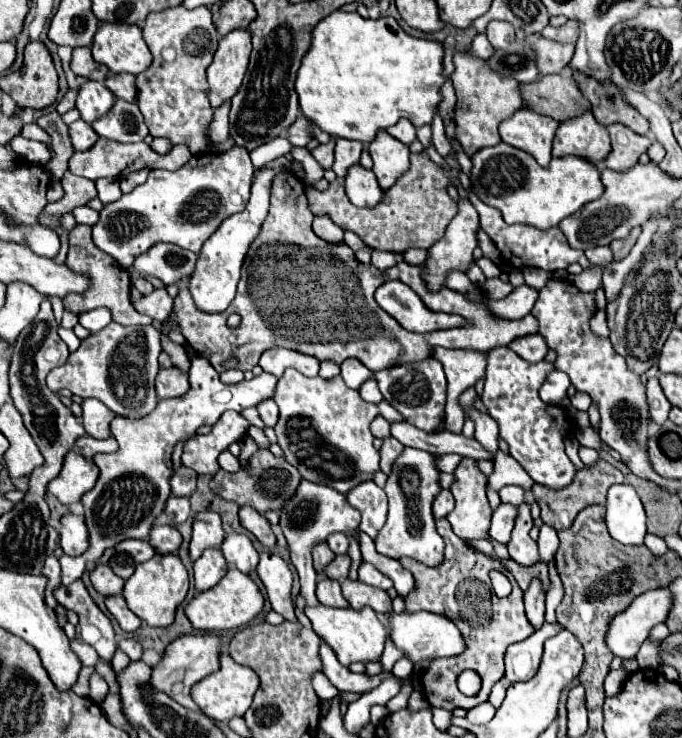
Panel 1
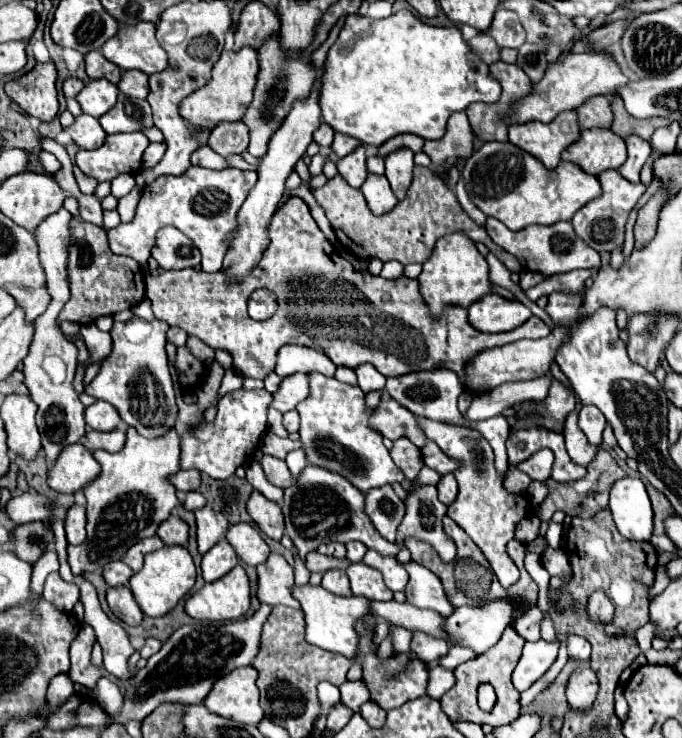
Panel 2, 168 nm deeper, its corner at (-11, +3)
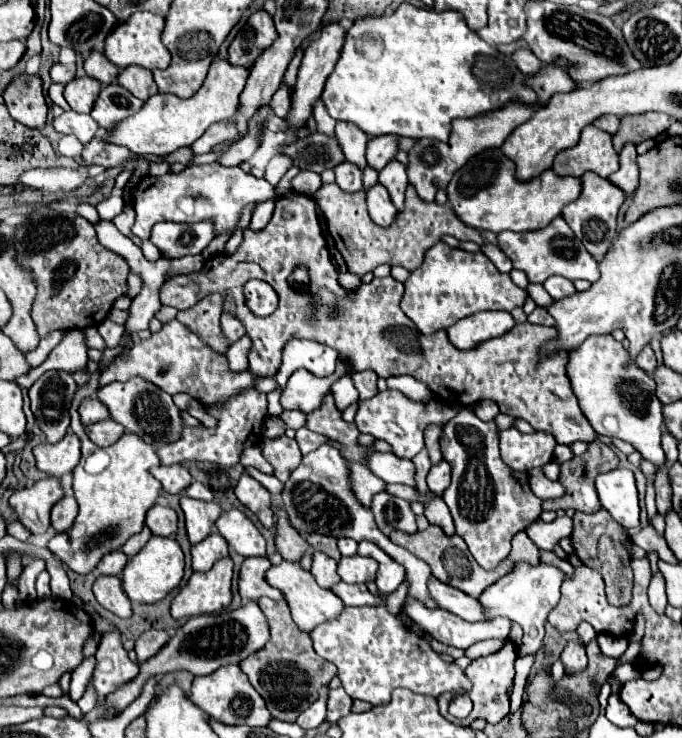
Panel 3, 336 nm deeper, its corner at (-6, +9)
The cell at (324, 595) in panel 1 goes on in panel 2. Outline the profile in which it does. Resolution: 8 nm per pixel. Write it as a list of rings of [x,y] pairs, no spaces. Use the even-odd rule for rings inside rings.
[[[328,570],[322,578],[322,588],[326,588],[332,594],[338,594],[338,596],[352,596],[350,582],[348,582],[348,576],[344,570]]]

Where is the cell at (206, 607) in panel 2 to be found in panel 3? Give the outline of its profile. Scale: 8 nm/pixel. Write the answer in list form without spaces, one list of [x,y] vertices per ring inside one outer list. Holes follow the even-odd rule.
[[[229,556],[217,560],[207,572],[193,572],[171,600],[171,616],[179,620],[225,610],[231,604],[231,576],[233,562]]]

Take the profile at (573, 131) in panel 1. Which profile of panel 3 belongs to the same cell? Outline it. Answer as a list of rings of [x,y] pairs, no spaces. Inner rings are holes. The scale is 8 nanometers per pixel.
[[[585,126],[577,146],[557,154],[553,172],[561,178],[581,176],[585,172],[595,172],[601,178],[609,178],[619,168],[617,154],[611,144],[611,136],[595,126]]]

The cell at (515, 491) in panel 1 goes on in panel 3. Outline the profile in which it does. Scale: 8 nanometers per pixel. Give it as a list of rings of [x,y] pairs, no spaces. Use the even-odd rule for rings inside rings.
[[[541,467],[535,468],[529,472],[529,482],[531,488],[535,492],[535,496],[539,496],[541,500],[549,500],[549,498],[559,498],[565,494],[565,488],[561,482],[551,482]]]

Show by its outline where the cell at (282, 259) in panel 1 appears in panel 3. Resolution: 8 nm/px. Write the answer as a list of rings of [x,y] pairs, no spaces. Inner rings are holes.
[[[293,192],[289,196],[277,198],[275,202],[275,210],[273,210],[273,218],[267,224],[265,230],[261,232],[253,232],[253,230],[243,230],[243,242],[239,244],[239,248],[233,254],[217,254],[211,256],[203,262],[203,268],[199,272],[191,272],[191,274],[179,274],[173,276],[171,280],[167,280],[161,286],[161,304],[163,306],[173,306],[177,310],[187,310],[191,306],[195,306],[201,298],[205,298],[211,292],[223,292],[225,294],[225,312],[235,314],[247,328],[247,334],[253,342],[253,348],[249,352],[249,368],[251,372],[255,372],[257,376],[265,376],[265,378],[273,378],[279,370],[281,364],[281,352],[285,348],[285,344],[293,338],[303,338],[303,340],[315,340],[319,344],[331,346],[333,350],[337,350],[341,354],[343,360],[349,362],[349,366],[355,372],[361,370],[373,370],[379,378],[389,378],[389,376],[399,376],[399,374],[409,374],[417,380],[421,380],[423,384],[427,384],[431,388],[431,392],[443,402],[449,404],[459,404],[459,406],[473,406],[481,400],[493,400],[497,402],[499,410],[503,414],[515,416],[515,418],[523,418],[527,420],[535,430],[541,432],[551,432],[551,436],[555,436],[557,444],[573,444],[573,442],[593,442],[597,440],[595,430],[591,428],[589,420],[583,416],[577,396],[571,390],[571,382],[567,378],[567,360],[569,360],[569,350],[557,352],[551,356],[551,363],[546,363],[546,371],[538,371],[540,362],[543,357],[539,354],[539,350],[548,341],[553,340],[557,336],[555,328],[545,328],[545,326],[535,326],[535,324],[517,324],[515,328],[511,328],[511,332],[495,338],[495,340],[487,340],[483,344],[479,344],[473,350],[461,352],[457,348],[451,346],[447,332],[439,330],[431,336],[425,336],[421,332],[417,332],[415,324],[403,314],[403,310],[399,308],[399,302],[403,298],[403,284],[393,280],[391,276],[387,278],[373,278],[371,284],[361,284],[357,292],[347,292],[339,286],[337,282],[337,268],[331,262],[326,240],[322,234],[321,226],[319,226],[319,218],[317,218],[317,206],[313,202],[313,198]],[[299,264],[305,264],[309,268],[309,278],[311,278],[311,286],[307,292],[295,292],[289,284],[287,284],[287,276],[293,272],[293,268],[297,268]],[[251,278],[259,278],[265,280],[279,296],[279,306],[273,314],[269,316],[255,316],[247,304],[245,304],[245,296],[243,296],[243,286],[247,280]]]

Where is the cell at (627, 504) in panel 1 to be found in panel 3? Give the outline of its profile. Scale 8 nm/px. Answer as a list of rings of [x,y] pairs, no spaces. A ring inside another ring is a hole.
[[[615,468],[607,474],[599,474],[595,486],[603,508],[609,510],[623,528],[639,526],[639,498],[631,470]]]

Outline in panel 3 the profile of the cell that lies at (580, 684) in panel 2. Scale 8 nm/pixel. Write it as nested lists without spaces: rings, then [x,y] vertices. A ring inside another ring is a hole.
[[[567,642],[561,660],[565,664],[565,670],[577,672],[587,668],[587,654],[585,654],[585,646],[581,642]]]

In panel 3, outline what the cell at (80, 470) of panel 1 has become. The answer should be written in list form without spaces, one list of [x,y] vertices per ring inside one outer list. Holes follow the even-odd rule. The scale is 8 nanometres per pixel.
[[[67,432],[59,442],[55,444],[39,444],[33,448],[33,454],[37,458],[37,468],[43,470],[49,476],[63,476],[67,472],[73,472],[73,468],[79,464],[81,458],[81,442],[75,436],[75,432]]]

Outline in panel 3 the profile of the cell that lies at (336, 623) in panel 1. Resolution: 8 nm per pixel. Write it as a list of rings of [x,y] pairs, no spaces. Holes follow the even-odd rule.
[[[281,562],[279,566],[271,566],[271,568],[267,570],[267,574],[265,574],[265,580],[267,580],[273,588],[279,588],[279,590],[283,592],[285,602],[287,602],[289,608],[291,608],[291,616],[293,616],[295,624],[297,624],[301,630],[305,630],[305,632],[311,632],[317,624],[327,622],[327,620],[339,616],[339,612],[343,610],[343,602],[341,602],[331,590],[321,588],[321,586],[315,582],[313,574],[307,572],[307,570],[303,570],[303,568],[299,566],[299,562]]]

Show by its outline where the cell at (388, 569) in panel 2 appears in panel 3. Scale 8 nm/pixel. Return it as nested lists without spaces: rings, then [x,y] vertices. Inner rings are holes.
[[[367,540],[359,542],[357,554],[377,560],[379,570],[375,584],[381,602],[377,606],[345,606],[335,620],[319,624],[309,634],[315,652],[337,666],[337,676],[343,684],[343,690],[353,700],[363,700],[373,706],[387,704],[395,688],[407,688],[415,694],[427,694],[435,698],[445,692],[469,692],[471,680],[467,680],[465,672],[457,664],[441,660],[441,656],[423,636],[417,636],[413,630],[405,628],[397,614],[389,612],[387,596],[395,592],[405,580],[403,566],[391,560],[387,554],[383,554],[381,548]]]

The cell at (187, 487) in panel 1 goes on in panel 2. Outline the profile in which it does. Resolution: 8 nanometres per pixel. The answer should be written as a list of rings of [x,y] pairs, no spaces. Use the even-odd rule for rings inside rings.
[[[180,470],[180,472],[172,474],[170,482],[176,486],[176,490],[184,490],[184,492],[198,490],[200,488],[200,472],[196,472],[196,470]]]

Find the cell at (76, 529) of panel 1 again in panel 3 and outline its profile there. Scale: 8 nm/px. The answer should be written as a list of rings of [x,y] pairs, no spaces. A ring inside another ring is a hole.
[[[65,496],[51,508],[51,526],[57,532],[65,532],[67,528],[71,528],[75,516],[77,516],[77,502],[73,496]]]

